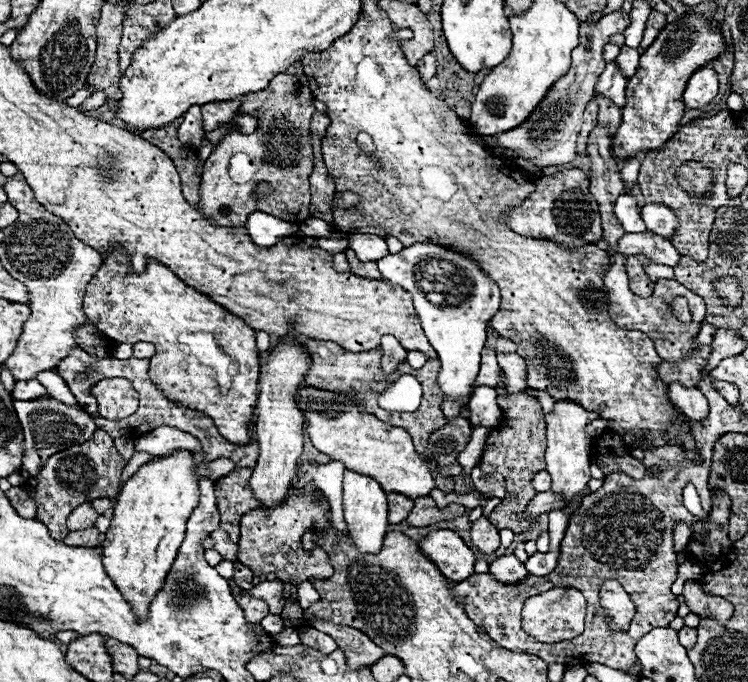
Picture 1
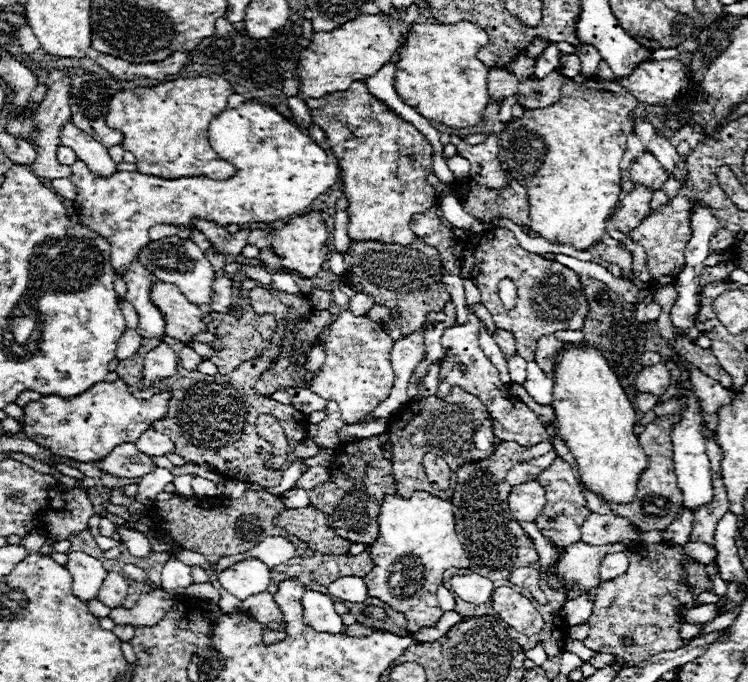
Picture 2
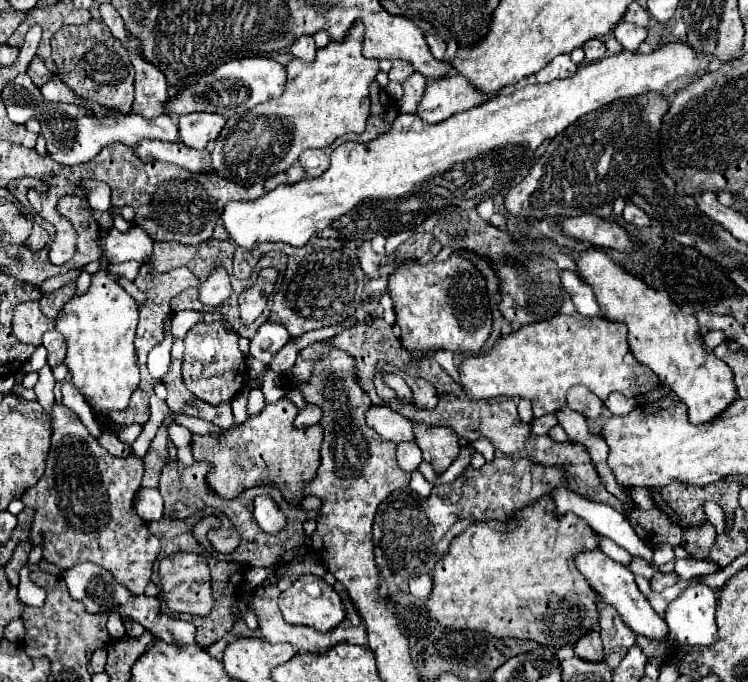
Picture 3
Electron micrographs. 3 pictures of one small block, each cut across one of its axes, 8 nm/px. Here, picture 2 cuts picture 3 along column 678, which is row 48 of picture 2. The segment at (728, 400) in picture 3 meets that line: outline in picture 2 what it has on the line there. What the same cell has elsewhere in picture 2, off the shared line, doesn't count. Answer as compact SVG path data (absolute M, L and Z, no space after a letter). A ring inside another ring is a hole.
M410 4L408 8L392 8L388 14L368 14L358 16L354 22L346 22L332 32L314 32L314 48L302 52L298 64L298 78L302 82L300 98L322 98L332 92L346 90L356 80L366 80L374 76L386 62L392 60L394 52L406 42L408 32L420 16L420 6Z

